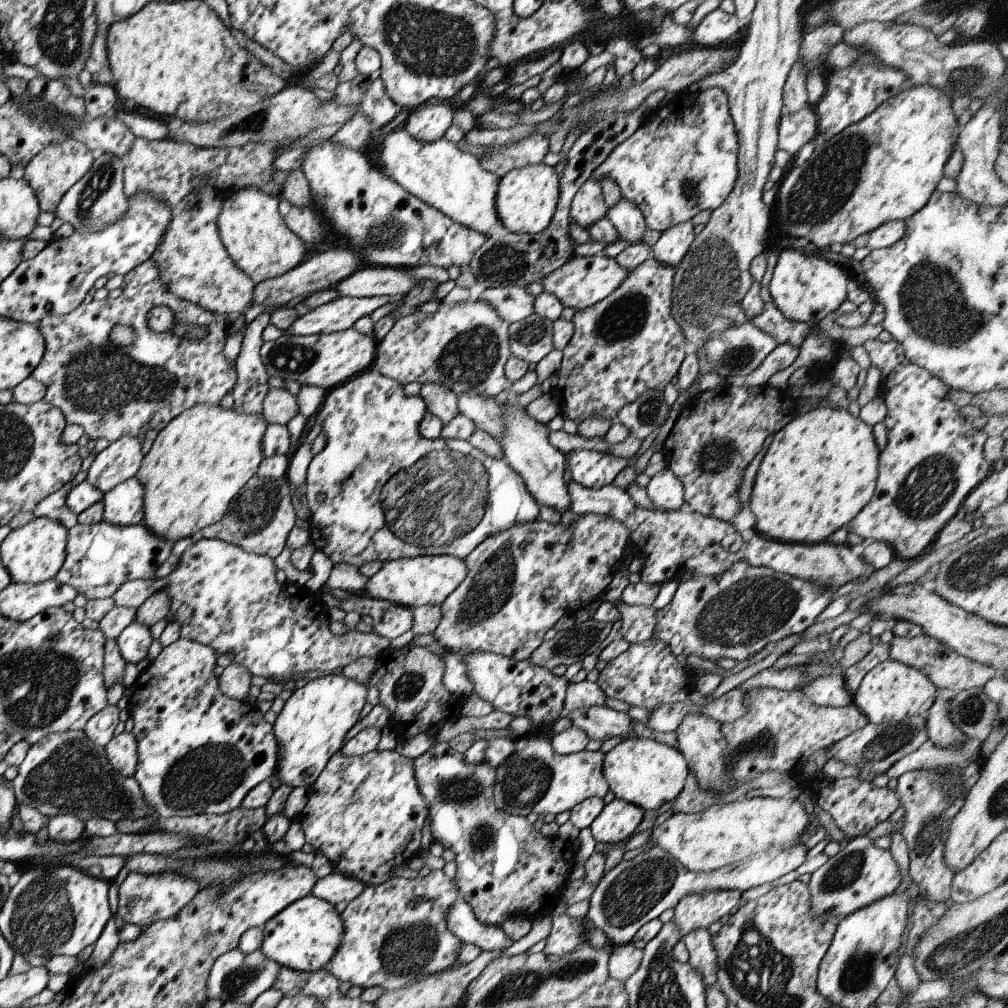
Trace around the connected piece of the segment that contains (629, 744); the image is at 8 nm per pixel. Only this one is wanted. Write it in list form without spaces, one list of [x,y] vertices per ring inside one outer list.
[[[634,736],[604,753],[604,778],[616,799],[635,804],[646,814],[658,810],[662,804],[676,798],[688,780],[686,758],[677,749],[658,742],[654,737],[646,739]]]

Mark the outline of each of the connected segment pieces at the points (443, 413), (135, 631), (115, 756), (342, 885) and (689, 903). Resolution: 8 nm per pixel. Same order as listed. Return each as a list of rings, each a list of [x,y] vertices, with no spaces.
[[[423,384],[420,396],[424,399],[428,411],[437,416],[443,426],[460,415],[458,396],[450,388],[444,388],[440,384]]]
[[[132,622],[124,628],[115,641],[118,643],[120,654],[125,662],[136,665],[148,655],[153,638],[148,626]]]
[[[123,731],[104,747],[107,759],[122,776],[133,777],[138,764],[138,746],[134,734]]]
[[[331,872],[325,877],[319,878],[312,888],[310,895],[336,905],[338,902],[350,902],[360,892],[363,892],[365,886],[359,880],[349,876],[344,876],[338,872]]]
[[[710,890],[684,896],[675,906],[673,916],[680,938],[695,930],[708,930],[711,924],[732,914],[742,893],[737,890]]]

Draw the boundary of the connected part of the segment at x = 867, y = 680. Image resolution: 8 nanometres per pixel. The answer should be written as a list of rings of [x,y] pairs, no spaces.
[[[888,659],[877,664],[864,676],[853,694],[853,703],[869,723],[899,723],[913,716],[927,715],[935,702],[936,690],[934,683],[920,670]]]

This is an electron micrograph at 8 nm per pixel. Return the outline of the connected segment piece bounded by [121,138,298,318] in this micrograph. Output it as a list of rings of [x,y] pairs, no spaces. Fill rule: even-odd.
[[[144,138],[134,139],[130,152],[121,158],[124,161],[124,194],[132,198],[132,196],[140,196],[140,192],[148,192],[160,198],[162,202],[166,202],[168,208],[172,210],[172,220],[158,248],[150,256],[156,268],[160,268],[160,280],[166,284],[166,288],[172,294],[176,294],[180,300],[198,304],[200,308],[212,314],[227,315],[232,318],[246,312],[254,300],[254,288],[257,284],[236,268],[236,264],[226,252],[218,232],[218,216],[224,201],[242,188],[258,188],[266,194],[281,197],[281,187],[274,181],[274,172],[278,170],[273,167],[273,163],[282,154],[282,150],[290,147],[290,144],[297,139],[288,138],[282,142],[248,142],[244,146],[234,148],[200,148],[193,144],[180,144],[180,142],[166,139],[153,141],[144,140]],[[180,184],[192,184],[194,188],[182,200],[180,198],[176,200],[176,194],[180,194]]]

